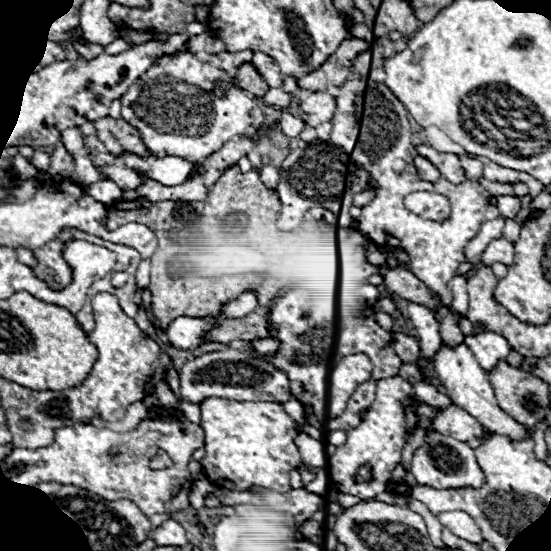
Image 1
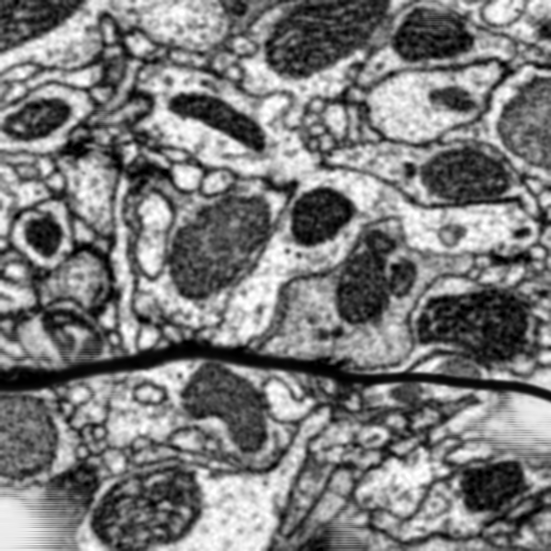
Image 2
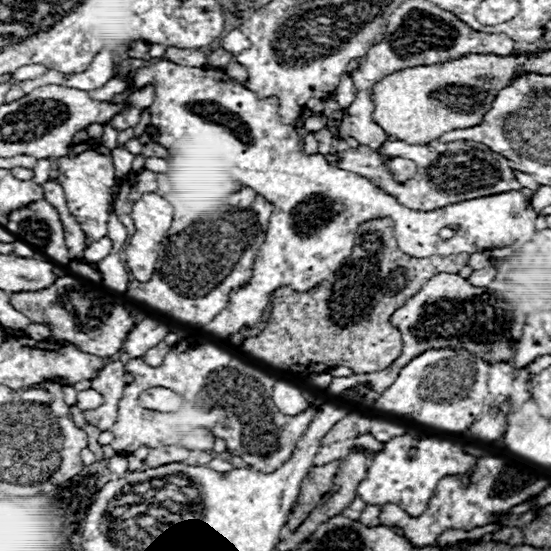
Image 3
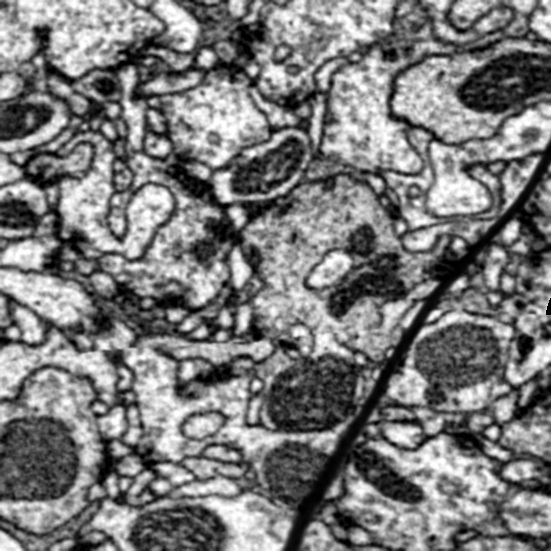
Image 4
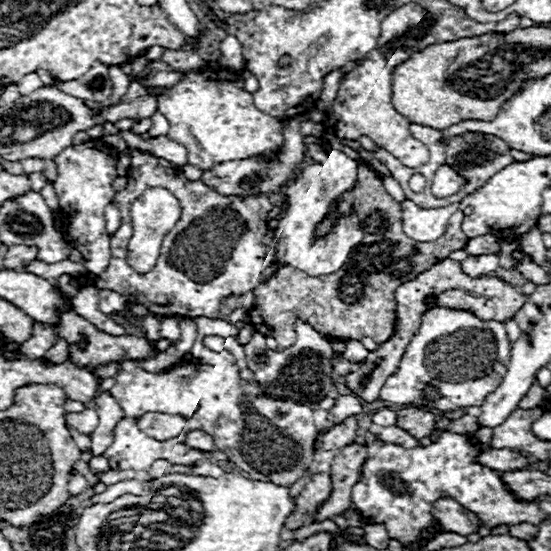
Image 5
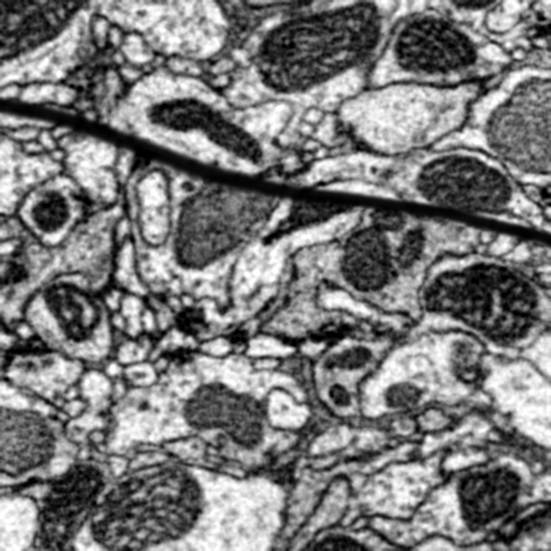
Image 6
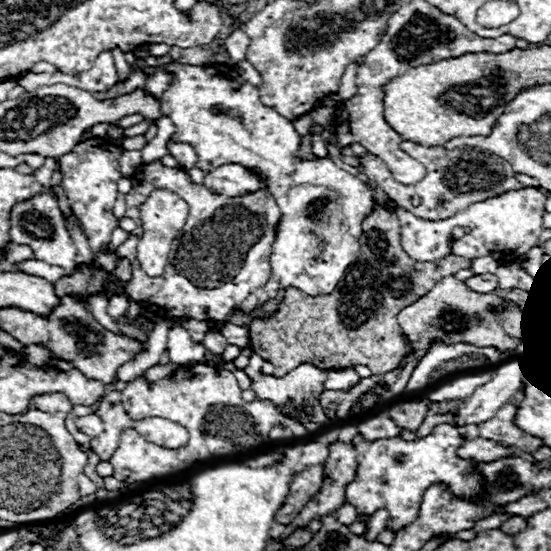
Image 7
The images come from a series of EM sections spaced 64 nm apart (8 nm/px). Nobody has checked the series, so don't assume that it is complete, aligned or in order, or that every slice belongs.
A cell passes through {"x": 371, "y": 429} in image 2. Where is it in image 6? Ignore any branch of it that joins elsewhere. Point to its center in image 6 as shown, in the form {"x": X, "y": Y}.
{"x": 369, "y": 440}

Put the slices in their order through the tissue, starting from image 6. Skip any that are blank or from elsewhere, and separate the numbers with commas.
6, 2, 3, 7, 5, 1, 4

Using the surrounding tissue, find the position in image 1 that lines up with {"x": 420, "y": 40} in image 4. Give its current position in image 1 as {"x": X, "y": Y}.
{"x": 30, "y": 405}

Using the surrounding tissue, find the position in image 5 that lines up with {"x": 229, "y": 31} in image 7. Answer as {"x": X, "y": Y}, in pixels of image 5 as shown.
{"x": 223, "y": 36}

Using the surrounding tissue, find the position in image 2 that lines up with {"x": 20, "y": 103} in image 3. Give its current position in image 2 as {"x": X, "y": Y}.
{"x": 23, "y": 101}

